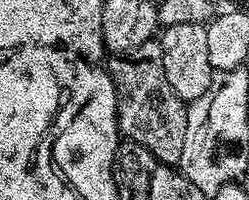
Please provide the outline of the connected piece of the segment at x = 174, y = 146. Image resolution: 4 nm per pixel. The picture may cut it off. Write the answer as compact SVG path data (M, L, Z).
M155 39L144 43L144 47L136 47L131 53L120 53L106 61L106 69L110 73L112 83L118 88L118 131L125 140L140 143L140 147L148 147L159 163L171 167L177 166L180 151L184 151L184 131L188 127L186 111L187 102L181 101L168 84L168 75L164 75L164 59L162 58L162 42Z

